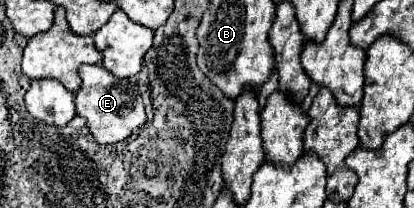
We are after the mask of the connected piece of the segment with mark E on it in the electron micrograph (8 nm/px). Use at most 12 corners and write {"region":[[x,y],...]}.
{"region":[[82,65],[76,113],[96,143],[146,123],[134,79]]}

